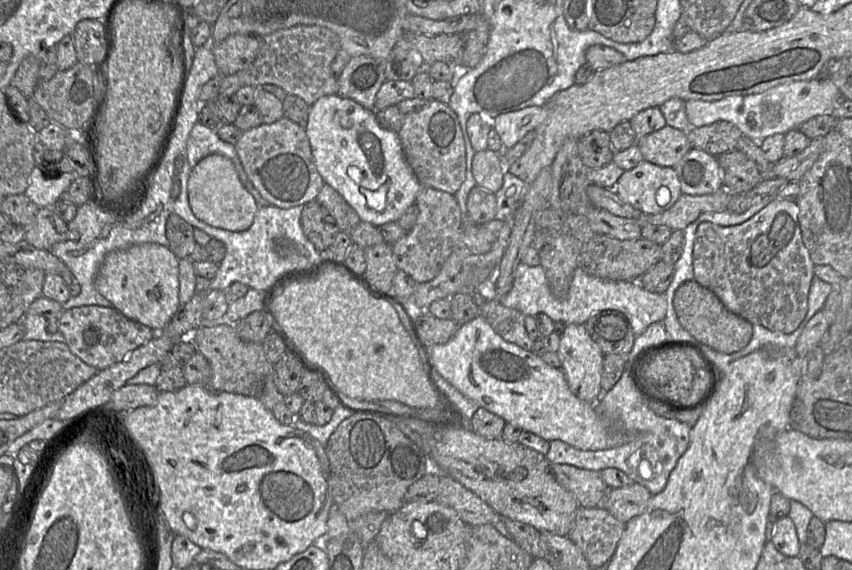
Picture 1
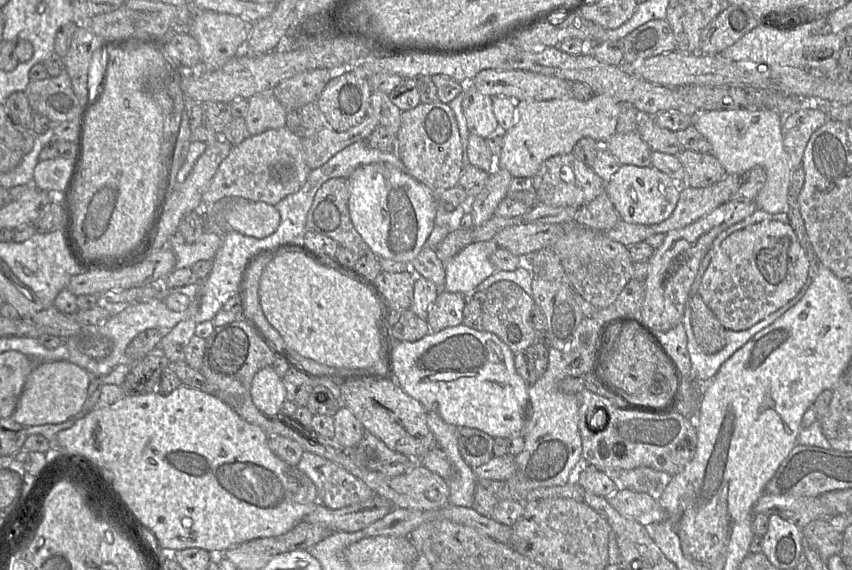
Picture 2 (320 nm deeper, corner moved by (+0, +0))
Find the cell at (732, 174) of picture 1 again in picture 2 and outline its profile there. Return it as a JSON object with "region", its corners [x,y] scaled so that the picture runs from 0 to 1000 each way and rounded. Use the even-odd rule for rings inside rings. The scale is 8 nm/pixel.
{"region":[[[800,263],[796,277],[804,300],[804,325],[813,330],[835,326],[852,309],[845,282],[836,268]]]}

